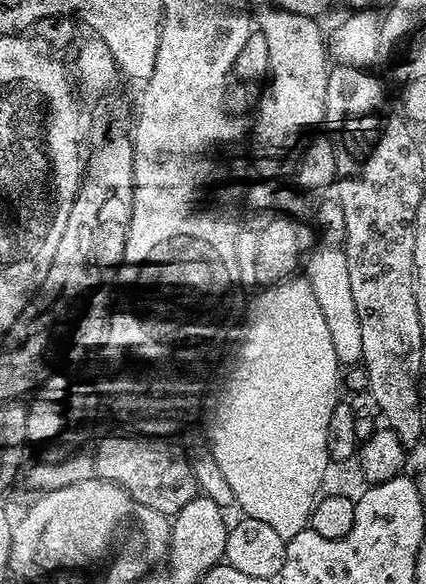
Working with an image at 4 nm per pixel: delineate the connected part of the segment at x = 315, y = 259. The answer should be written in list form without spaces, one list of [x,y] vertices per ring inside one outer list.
[[[338,246],[321,247],[316,249],[311,256],[309,253],[305,257],[304,278],[312,286],[312,294],[316,294],[316,302],[320,302],[320,310],[324,310],[324,318],[328,318],[328,330],[332,330],[332,342],[336,346],[336,358],[339,365],[354,366],[362,358],[360,318],[356,318],[356,302],[352,298],[346,254]]]

